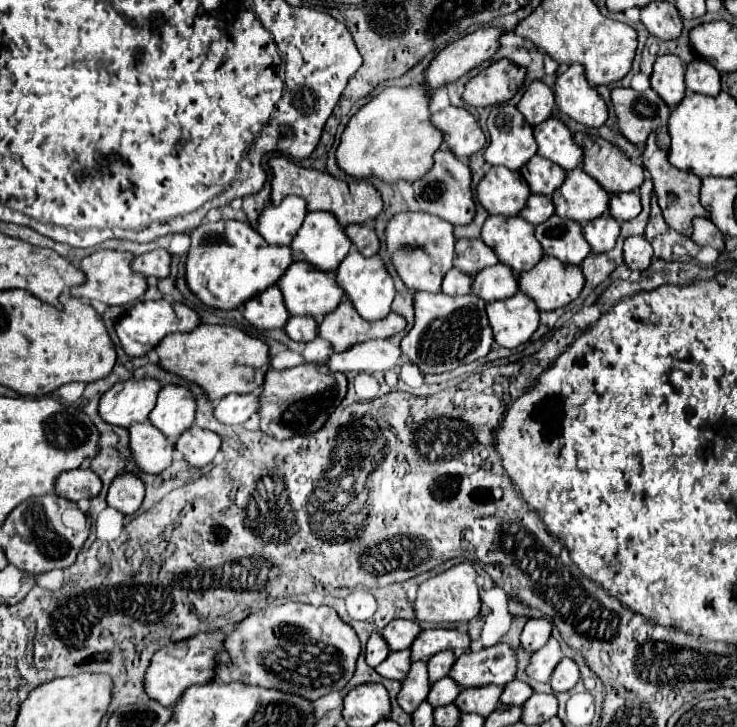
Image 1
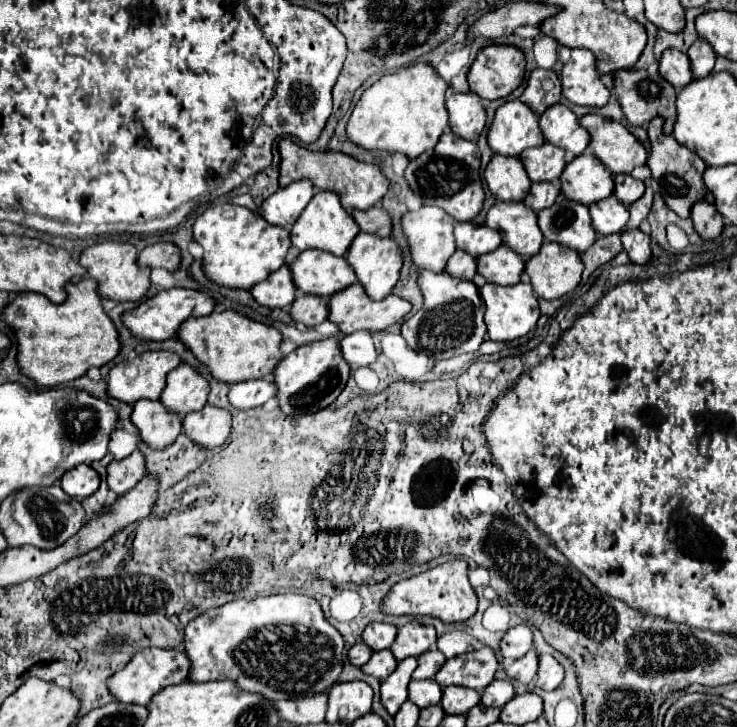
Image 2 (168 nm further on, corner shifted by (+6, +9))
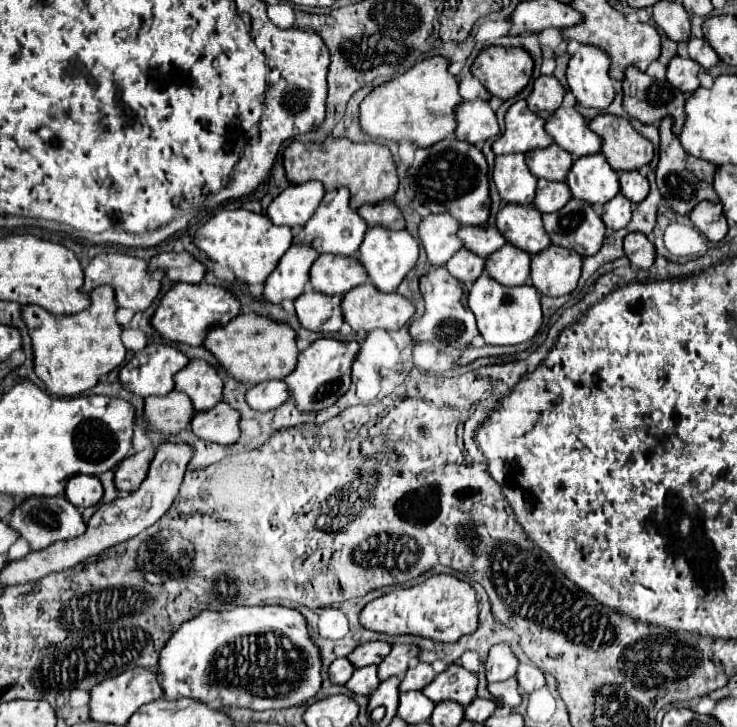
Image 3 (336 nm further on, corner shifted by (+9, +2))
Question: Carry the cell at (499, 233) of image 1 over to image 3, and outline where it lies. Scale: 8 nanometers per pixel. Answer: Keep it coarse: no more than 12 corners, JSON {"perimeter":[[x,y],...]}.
{"perimeter":[[507,203],[495,227],[535,255],[551,245],[535,207]]}

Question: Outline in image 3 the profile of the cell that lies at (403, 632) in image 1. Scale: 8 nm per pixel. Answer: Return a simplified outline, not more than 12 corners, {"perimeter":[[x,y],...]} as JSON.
{"perimeter":[[367,641],[351,651],[355,667],[379,665],[391,651],[387,641]]}

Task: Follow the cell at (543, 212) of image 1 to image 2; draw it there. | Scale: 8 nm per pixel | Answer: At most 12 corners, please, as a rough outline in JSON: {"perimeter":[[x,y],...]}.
{"perimeter":[[556,182],[532,184],[524,204],[540,212],[558,196]]}

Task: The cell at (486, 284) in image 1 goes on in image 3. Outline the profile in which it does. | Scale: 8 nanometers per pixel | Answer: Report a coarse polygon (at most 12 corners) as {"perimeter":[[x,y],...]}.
{"perimeter":[[509,243],[487,257],[485,271],[505,287],[529,277],[529,255]]}

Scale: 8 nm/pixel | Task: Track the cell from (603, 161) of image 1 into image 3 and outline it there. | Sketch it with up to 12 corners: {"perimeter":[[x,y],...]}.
{"perimeter":[[601,113],[589,129],[615,171],[637,171],[653,145],[627,119]]}

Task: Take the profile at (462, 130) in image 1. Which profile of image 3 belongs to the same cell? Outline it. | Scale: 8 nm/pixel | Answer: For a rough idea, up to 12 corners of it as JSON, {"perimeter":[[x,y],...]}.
{"perimeter":[[481,99],[459,103],[455,137],[475,147],[499,133]]}

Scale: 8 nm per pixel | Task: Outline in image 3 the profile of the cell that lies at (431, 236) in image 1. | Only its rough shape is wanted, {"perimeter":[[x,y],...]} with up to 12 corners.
{"perimeter":[[445,213],[419,223],[427,259],[441,267],[461,249],[461,225]]}

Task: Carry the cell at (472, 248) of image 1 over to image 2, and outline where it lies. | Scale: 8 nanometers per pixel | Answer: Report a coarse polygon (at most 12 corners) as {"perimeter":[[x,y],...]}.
{"perimeter":[[458,222],[456,246],[476,258],[502,244],[500,232]]}

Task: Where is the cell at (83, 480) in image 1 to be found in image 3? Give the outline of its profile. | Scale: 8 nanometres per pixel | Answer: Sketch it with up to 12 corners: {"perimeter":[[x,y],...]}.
{"perimeter":[[73,475],[65,495],[75,507],[101,501],[103,487],[93,475]]}

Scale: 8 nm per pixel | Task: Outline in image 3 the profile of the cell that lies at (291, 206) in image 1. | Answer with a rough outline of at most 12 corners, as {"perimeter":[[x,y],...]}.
{"perimeter":[[317,181],[289,185],[269,205],[273,225],[293,237],[319,207]]}

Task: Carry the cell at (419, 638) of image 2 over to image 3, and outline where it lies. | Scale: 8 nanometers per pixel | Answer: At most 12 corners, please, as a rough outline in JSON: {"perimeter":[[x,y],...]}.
{"perimeter":[[395,643],[379,665],[379,679],[403,677],[419,657],[417,645]]}

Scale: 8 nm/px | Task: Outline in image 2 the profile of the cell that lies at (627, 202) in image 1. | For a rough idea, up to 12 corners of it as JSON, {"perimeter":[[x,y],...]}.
{"perimeter":[[616,174],[614,194],[624,204],[636,202],[646,184],[632,174]]}

